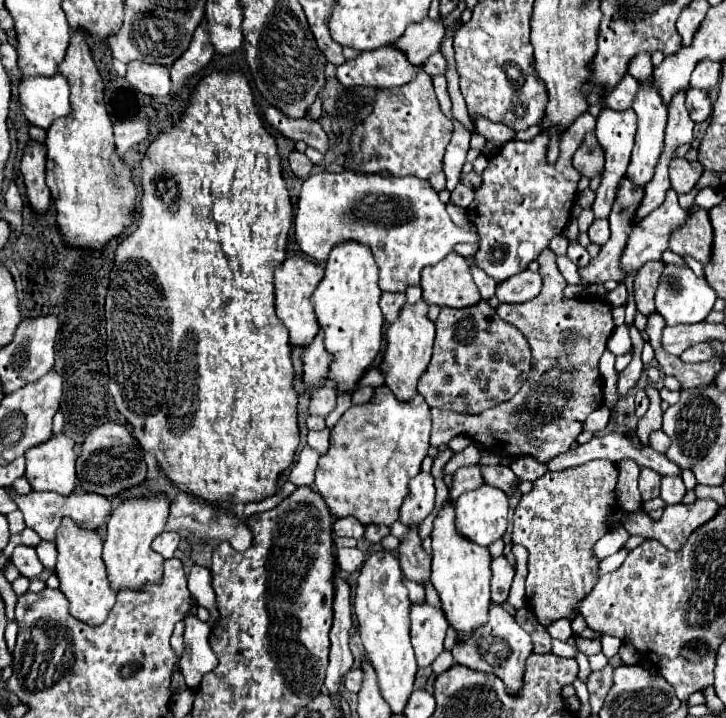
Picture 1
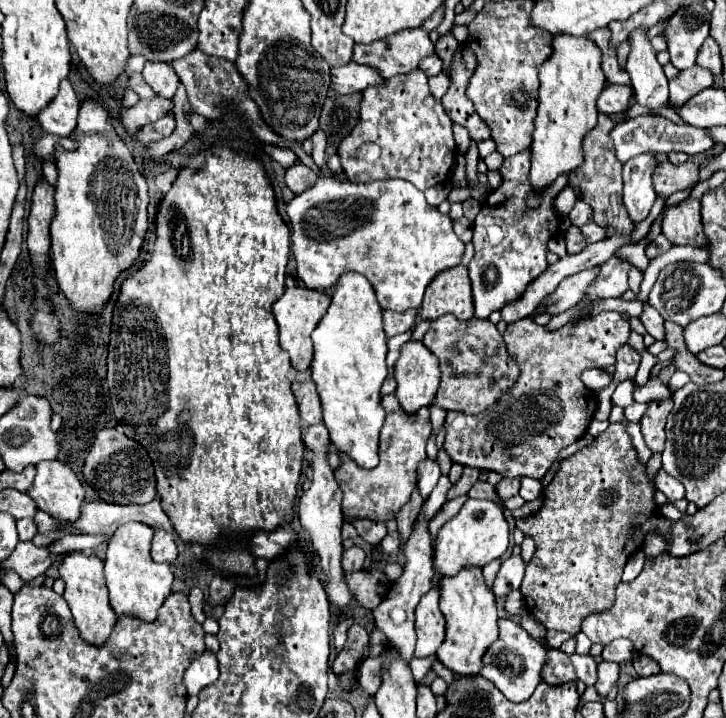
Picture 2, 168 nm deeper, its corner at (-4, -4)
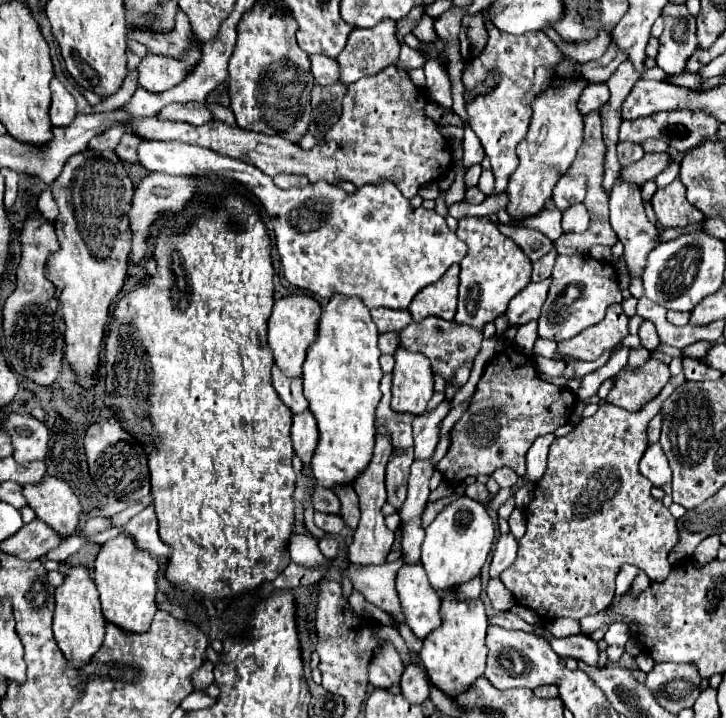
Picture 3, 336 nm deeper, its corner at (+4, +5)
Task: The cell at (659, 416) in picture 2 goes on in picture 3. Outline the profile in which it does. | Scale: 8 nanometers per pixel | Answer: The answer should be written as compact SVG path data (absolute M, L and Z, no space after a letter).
M650 358L644 366L634 370L624 368L614 376L614 386L608 392L606 402L628 412L636 412L666 386L668 378L668 366L656 358Z

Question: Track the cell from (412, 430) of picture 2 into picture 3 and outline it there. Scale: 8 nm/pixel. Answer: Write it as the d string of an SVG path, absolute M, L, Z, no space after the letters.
M384 374L380 380L382 400L376 408L376 424L384 426L392 434L394 448L408 448L412 446L412 420L410 414L400 414L390 408L390 378L392 374Z

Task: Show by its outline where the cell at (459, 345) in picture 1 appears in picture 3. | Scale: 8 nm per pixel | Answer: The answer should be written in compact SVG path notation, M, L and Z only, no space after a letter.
M424 318L422 322L412 322L410 326L402 328L398 332L398 336L400 336L398 346L404 346L410 352L424 354L430 360L432 370L436 374L444 376L446 380L452 378L454 370L462 362L466 362L466 360L474 362L474 358L476 358L476 354L480 350L480 344L484 340L480 330L472 330L470 326L456 326L456 322L444 322L442 318Z

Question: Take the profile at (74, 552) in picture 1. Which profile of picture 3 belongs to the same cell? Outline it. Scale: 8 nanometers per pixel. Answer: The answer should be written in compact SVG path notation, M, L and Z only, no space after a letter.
M74 566L68 570L62 586L56 588L56 610L54 610L54 638L62 650L66 664L74 668L84 668L90 658L98 652L104 642L106 622L98 602L98 590L84 566Z

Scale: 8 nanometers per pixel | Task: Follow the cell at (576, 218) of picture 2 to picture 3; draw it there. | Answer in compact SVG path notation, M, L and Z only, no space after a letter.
M564 174L554 188L552 202L558 210L566 210L568 206L582 202L584 194L586 194L586 178Z

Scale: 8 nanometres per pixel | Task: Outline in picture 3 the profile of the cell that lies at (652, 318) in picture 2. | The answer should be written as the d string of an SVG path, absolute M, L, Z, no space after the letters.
M646 320L646 322L642 322L638 336L640 336L642 346L644 346L650 354L652 354L652 352L658 348L658 344L660 344L660 338L658 338L658 334L656 334L654 324L652 324L652 322L648 322L648 320Z

